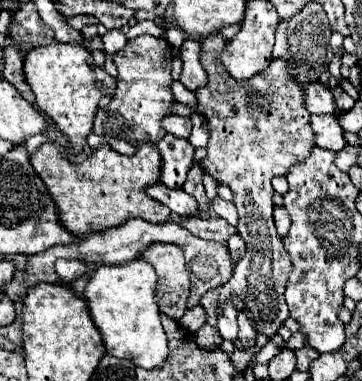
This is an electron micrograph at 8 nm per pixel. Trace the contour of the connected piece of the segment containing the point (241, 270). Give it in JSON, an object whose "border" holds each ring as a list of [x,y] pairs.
{"border":[[[213,33],[203,41],[201,63],[205,63],[209,83],[195,93],[199,103],[197,111],[207,119],[211,135],[203,169],[217,179],[217,183],[225,183],[233,189],[233,203],[239,211],[237,231],[245,239],[247,251],[229,279],[229,289],[231,297],[239,297],[245,303],[257,331],[263,333],[263,325],[283,325],[289,317],[283,293],[291,259],[275,233],[271,180],[286,176],[293,165],[305,161],[315,139],[309,125],[311,113],[305,107],[305,83],[297,83],[289,75],[287,61],[273,59],[263,73],[247,81],[235,81],[227,69],[223,69],[219,57],[219,51],[225,47],[227,39],[221,33]]]}

